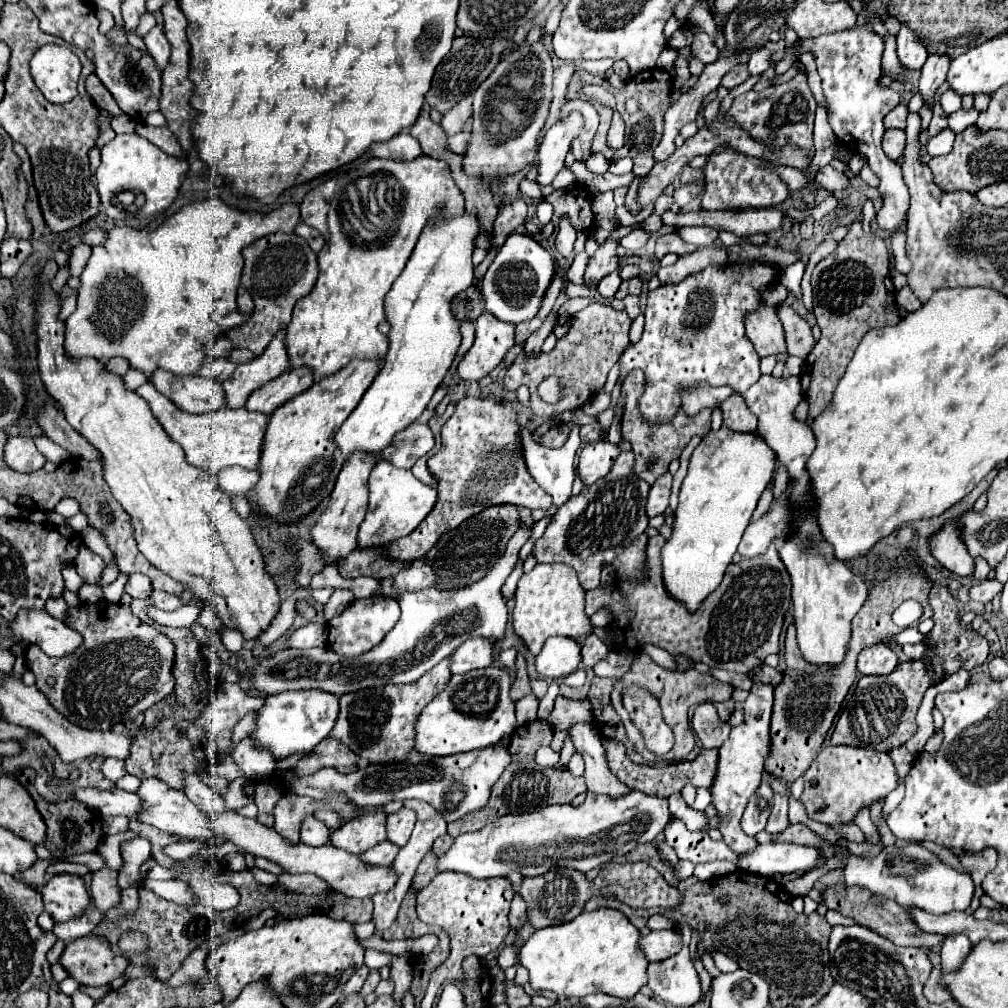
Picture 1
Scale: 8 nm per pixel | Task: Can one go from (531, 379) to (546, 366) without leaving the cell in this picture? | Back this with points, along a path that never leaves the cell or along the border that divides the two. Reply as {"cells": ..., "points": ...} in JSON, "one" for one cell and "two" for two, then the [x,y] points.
{"cells":"one","points":[[538,371]]}

